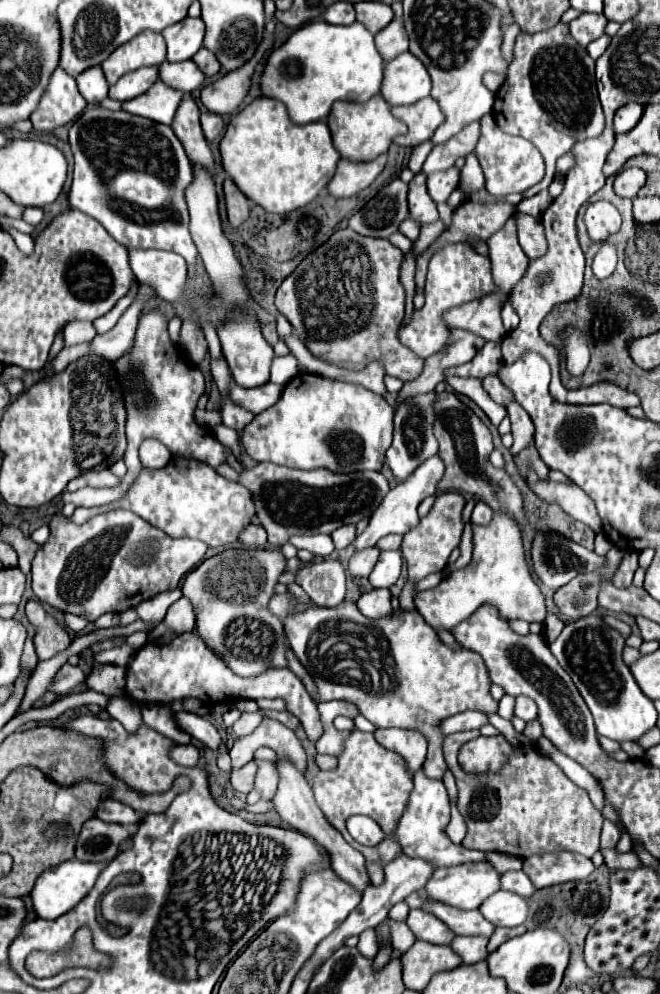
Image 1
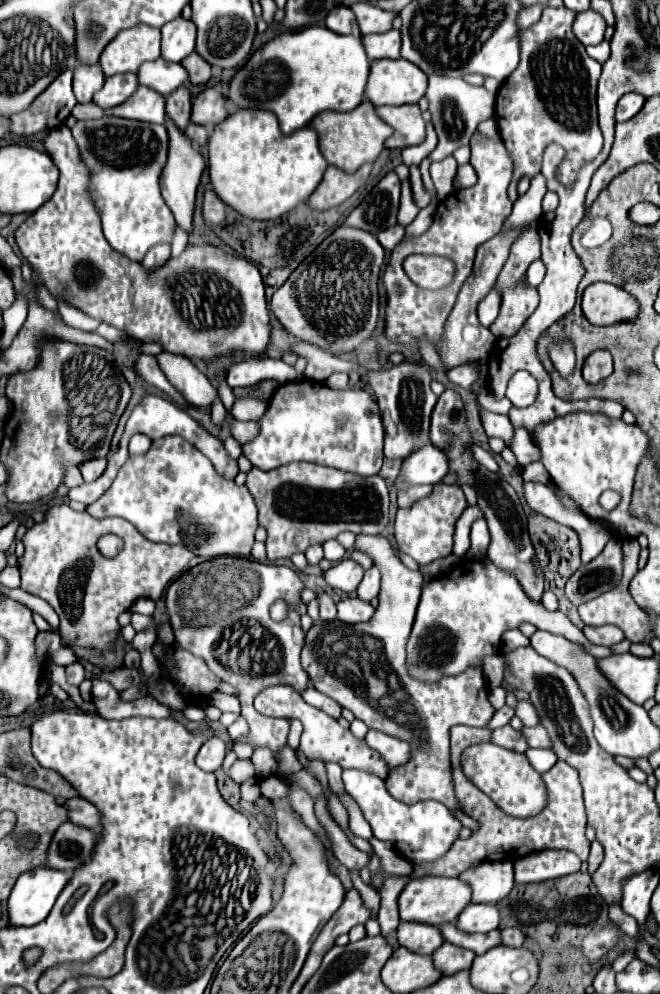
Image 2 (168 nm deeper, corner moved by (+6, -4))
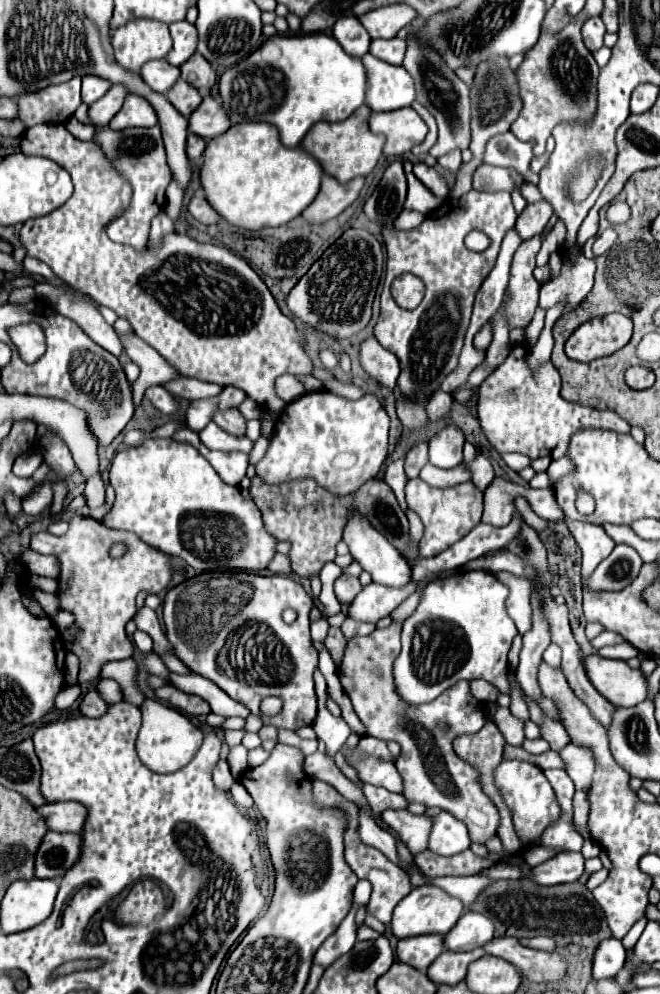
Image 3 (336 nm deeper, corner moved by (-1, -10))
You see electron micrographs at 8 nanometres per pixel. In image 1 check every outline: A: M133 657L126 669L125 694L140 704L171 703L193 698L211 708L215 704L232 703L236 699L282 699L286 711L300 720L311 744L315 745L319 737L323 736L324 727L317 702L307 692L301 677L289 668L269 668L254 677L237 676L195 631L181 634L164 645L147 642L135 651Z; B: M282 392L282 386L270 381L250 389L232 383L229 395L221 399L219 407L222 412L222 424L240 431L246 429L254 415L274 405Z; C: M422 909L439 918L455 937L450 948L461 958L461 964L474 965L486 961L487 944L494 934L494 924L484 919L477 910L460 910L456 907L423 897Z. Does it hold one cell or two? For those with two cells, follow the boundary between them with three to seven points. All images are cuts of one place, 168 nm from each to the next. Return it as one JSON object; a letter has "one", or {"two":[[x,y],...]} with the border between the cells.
{"A":"one","B":{"two":[[228,395],[236,404],[255,414]]},"C":{"two":[[455,936],[481,935],[488,939]]}}

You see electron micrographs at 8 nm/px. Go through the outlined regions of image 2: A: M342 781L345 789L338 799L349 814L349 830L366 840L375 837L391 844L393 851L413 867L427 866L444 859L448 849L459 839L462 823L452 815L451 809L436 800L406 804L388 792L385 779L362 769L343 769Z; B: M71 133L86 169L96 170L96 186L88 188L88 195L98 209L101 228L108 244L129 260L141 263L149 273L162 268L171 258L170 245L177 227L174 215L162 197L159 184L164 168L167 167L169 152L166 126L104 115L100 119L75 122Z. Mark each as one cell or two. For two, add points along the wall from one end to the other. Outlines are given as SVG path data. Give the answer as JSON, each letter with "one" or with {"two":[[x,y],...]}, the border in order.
{"A":{"two":[[343,790],[356,802],[363,817],[371,827],[370,829],[374,836]]},"B":{"two":[[169,245],[161,243],[153,246],[142,258],[141,263]]}}

